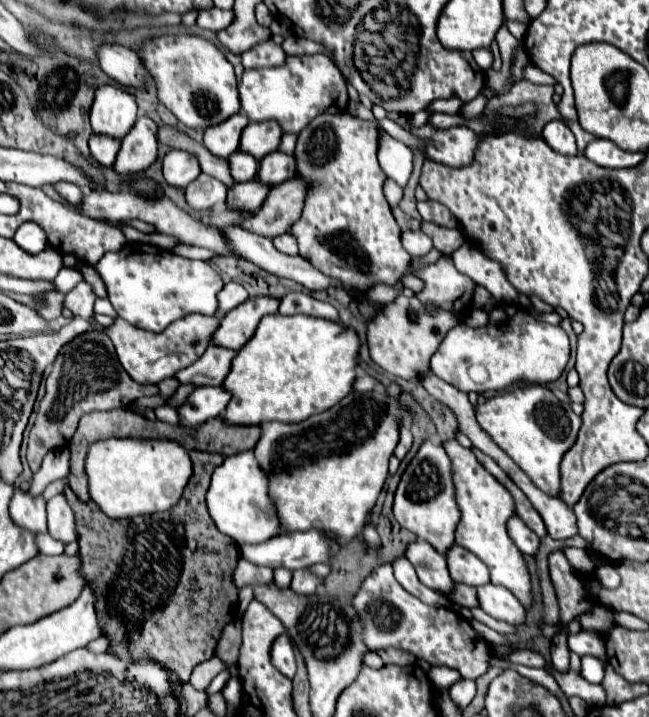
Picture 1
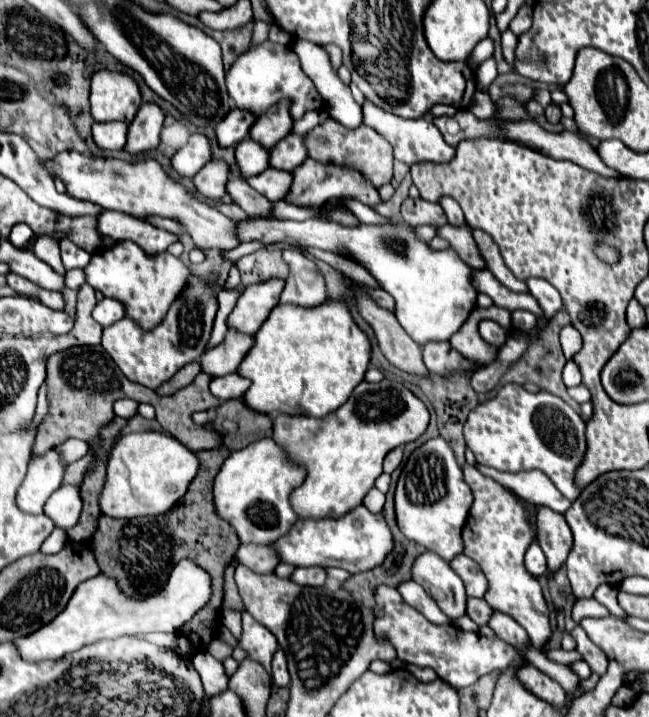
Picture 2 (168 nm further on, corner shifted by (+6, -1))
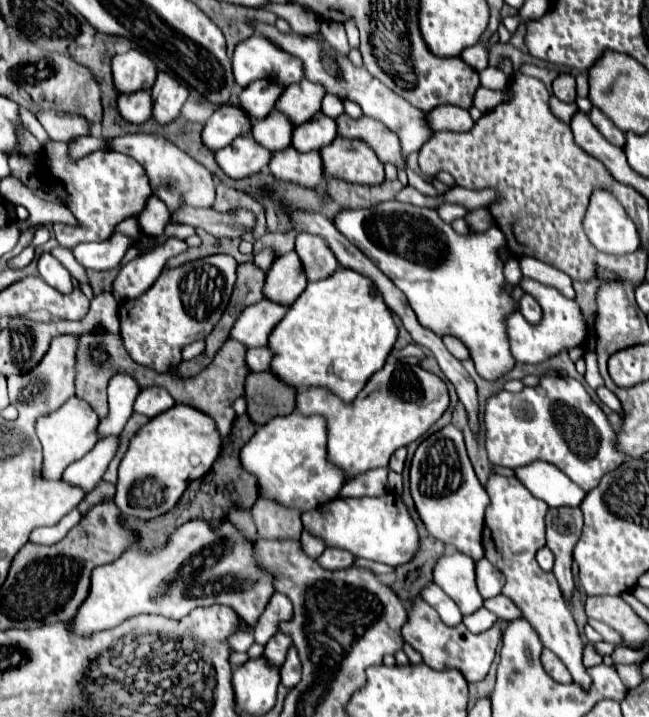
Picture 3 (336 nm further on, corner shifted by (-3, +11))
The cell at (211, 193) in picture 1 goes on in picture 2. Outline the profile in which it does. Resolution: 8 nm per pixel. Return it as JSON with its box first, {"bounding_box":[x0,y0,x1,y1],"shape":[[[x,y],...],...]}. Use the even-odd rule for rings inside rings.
{"bounding_box":[193,160,231,200],"shape":[[[211,160],[199,170],[199,174],[193,176],[193,182],[203,198],[219,200],[225,194],[225,184],[229,174],[231,170],[225,160]]]}

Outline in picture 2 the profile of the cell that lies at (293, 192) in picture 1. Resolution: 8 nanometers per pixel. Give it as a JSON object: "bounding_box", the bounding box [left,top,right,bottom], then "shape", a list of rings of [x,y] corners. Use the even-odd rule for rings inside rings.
{"bounding_box":[287,158,381,206],"shape":[[[307,158],[299,168],[293,170],[293,184],[287,194],[287,202],[297,206],[321,206],[327,200],[343,200],[343,198],[355,198],[367,206],[377,206],[381,202],[377,190],[373,184],[361,176],[359,170],[351,166],[339,166],[339,164],[323,164],[313,158]]]}

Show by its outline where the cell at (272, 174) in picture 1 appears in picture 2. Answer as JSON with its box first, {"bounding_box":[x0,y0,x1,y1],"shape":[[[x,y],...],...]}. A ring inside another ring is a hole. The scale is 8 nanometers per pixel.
{"bounding_box":[269,134,307,172],"shape":[[[289,134],[289,136],[283,138],[275,148],[271,148],[269,166],[291,172],[291,170],[295,170],[299,164],[303,164],[303,160],[307,160],[307,148],[305,148],[305,144],[303,144],[303,136],[299,136],[299,134]]]}

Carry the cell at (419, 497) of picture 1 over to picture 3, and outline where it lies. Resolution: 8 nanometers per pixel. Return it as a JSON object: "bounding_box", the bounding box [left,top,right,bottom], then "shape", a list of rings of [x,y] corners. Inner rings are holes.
{"bounding_box":[410,426,490,560],"shape":[[[444,426],[418,446],[410,466],[410,494],[420,520],[436,540],[452,544],[456,550],[474,560],[484,556],[482,526],[490,498],[474,474],[466,454],[464,436],[456,426]]]}

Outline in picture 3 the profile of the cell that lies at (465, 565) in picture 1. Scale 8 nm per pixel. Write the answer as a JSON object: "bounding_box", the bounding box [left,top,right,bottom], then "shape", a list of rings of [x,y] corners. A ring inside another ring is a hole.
{"bounding_box":[476,558,504,598],"shape":[[[486,558],[476,560],[476,584],[482,598],[498,596],[504,586],[504,574],[496,566],[492,566]]]}

